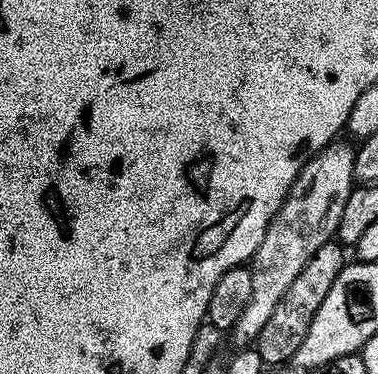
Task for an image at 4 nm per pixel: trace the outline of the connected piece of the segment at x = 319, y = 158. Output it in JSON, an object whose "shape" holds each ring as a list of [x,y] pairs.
{"shape":[[[337,140],[330,143],[324,150],[319,150],[313,158],[309,158],[298,172],[282,208],[272,217],[272,223],[266,228],[266,236],[262,236],[262,244],[258,244],[255,254],[250,259],[254,276],[250,304],[246,304],[246,312],[242,312],[242,320],[238,320],[238,324],[230,331],[230,338],[237,342],[235,344],[237,347],[244,348],[255,343],[258,332],[266,328],[266,320],[270,320],[270,315],[274,313],[278,300],[286,296],[286,288],[290,288],[290,284],[294,284],[294,280],[298,277],[298,272],[306,268],[306,260],[310,260],[310,256],[314,256],[314,252],[318,252],[322,244],[333,241],[338,224],[342,220],[342,208],[346,208],[346,200],[354,185],[355,159],[356,150],[348,147],[343,140]]]}

